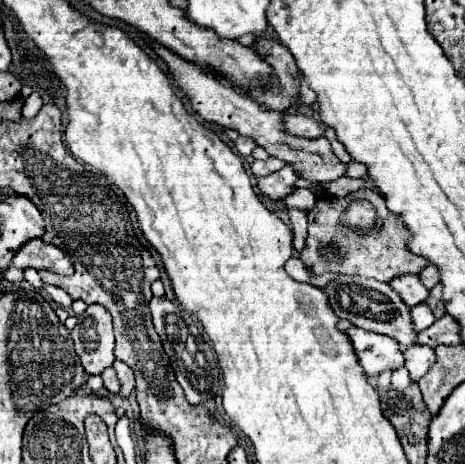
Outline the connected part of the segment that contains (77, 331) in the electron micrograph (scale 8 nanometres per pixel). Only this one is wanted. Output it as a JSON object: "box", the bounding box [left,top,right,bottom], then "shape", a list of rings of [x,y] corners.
{"box":[71,305,113,375],"shape":[[[89,305],[87,311],[77,317],[71,339],[75,341],[75,351],[87,375],[101,375],[113,365],[113,323],[109,311],[101,305]]]}

